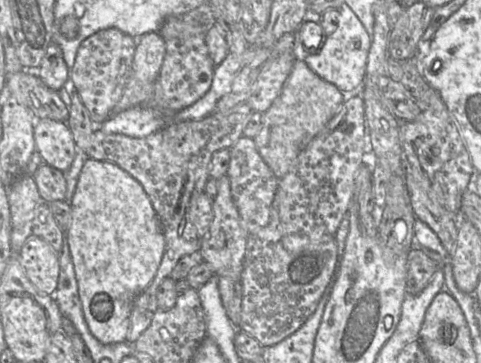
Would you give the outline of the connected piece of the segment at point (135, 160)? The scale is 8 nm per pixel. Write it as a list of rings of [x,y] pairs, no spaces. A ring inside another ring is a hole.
[[[244,102],[225,113],[213,113],[201,120],[170,122],[163,129],[144,138],[135,138],[123,134],[104,134],[99,128],[92,135],[89,147],[86,150],[87,158],[115,163],[143,186],[161,221],[166,240],[164,255],[154,279],[133,302],[130,326],[126,336],[127,343],[133,344],[151,324],[158,310],[157,289],[162,281],[170,277],[171,271],[181,258],[200,249],[202,239],[199,237],[190,215],[192,199],[205,191],[206,183],[210,178],[209,170],[213,154],[220,149],[231,148],[243,136],[243,130],[253,112],[249,104]]]

